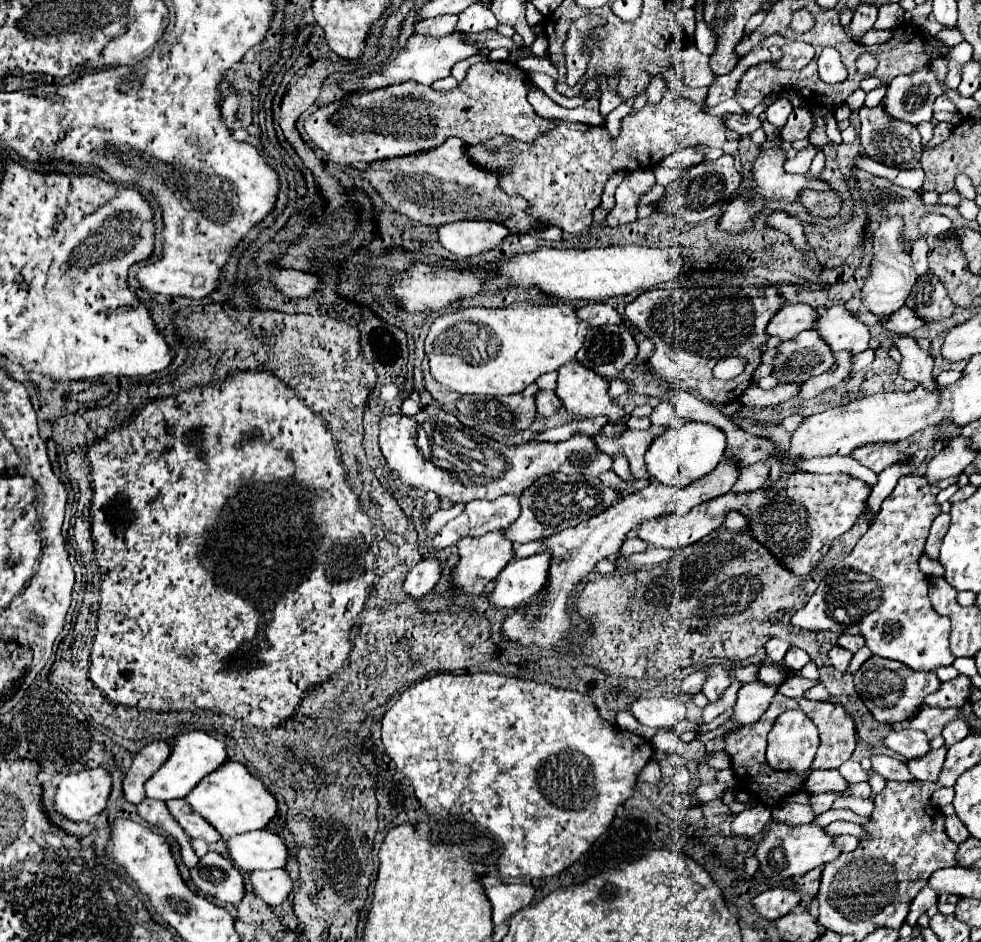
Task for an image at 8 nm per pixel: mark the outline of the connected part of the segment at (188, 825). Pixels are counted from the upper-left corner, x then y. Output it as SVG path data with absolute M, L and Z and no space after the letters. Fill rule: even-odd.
M169 799L165 801L171 817L181 825L181 829L195 839L203 839L205 843L217 843L221 835L203 819L199 817L183 799Z

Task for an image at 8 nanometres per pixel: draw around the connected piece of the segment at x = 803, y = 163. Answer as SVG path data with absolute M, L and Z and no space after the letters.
M813 145L801 149L801 151L795 155L795 159L787 159L787 161L785 161L785 171L787 171L787 173L801 173L801 175L805 175L805 173L809 171L811 161L813 161L816 153L817 149L813 147Z

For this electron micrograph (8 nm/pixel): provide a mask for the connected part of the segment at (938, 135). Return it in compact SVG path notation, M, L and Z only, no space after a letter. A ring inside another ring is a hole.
M947 122L938 123L934 128L932 139L930 140L930 142L927 143L927 148L932 149L936 145L946 141L950 136L953 128L954 128L953 125L950 123Z

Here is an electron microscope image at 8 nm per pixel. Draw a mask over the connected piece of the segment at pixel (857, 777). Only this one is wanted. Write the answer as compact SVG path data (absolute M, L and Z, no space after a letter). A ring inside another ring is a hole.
M847 761L839 767L839 773L841 777L847 781L847 783L859 783L859 781L865 781L867 779L867 771L855 763L855 761Z

